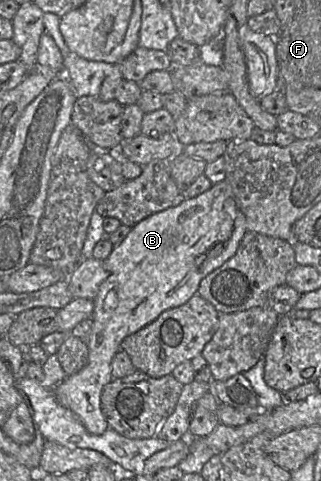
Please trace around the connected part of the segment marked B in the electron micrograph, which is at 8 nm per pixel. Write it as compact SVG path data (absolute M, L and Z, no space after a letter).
M223 180L198 196L141 220L119 245L113 246L110 255L102 261L108 277L92 299L92 325L84 341L88 348L88 362L79 372L66 376L54 389L59 404L72 411L89 433L98 436L109 429L101 411L101 393L103 387L113 379L111 362L120 350L122 340L154 321L163 311L178 307L197 294L201 280L234 256L246 232L245 216L230 184Z

